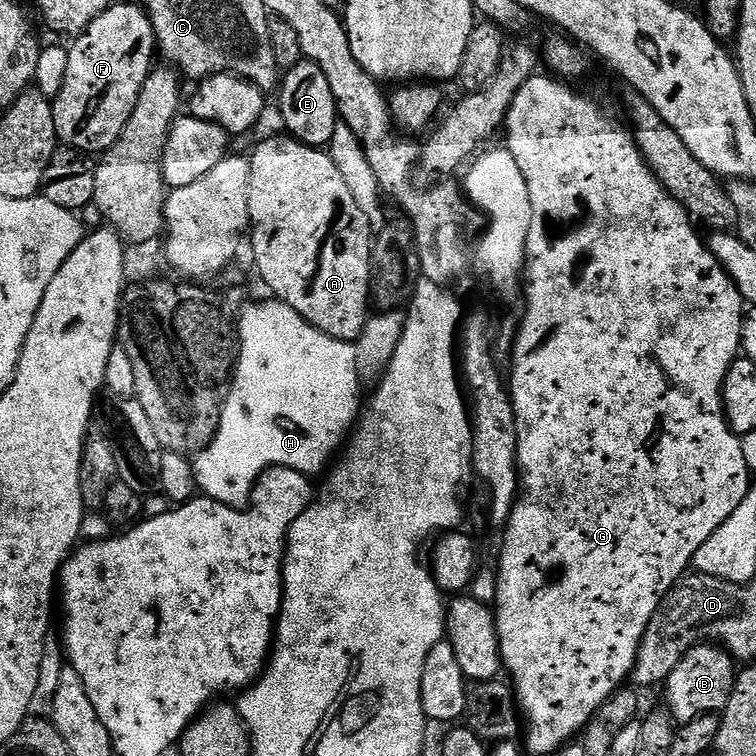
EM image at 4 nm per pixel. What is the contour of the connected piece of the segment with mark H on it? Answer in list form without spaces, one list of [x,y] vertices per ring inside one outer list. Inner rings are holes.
[[[280,300],[250,308],[244,316],[243,334],[244,358],[236,393],[224,404],[215,438],[195,457],[193,465],[199,491],[207,499],[237,510],[251,503],[252,490],[267,468],[294,469],[307,476],[323,473],[329,467],[328,460],[335,454],[336,447],[345,443],[362,412],[362,383],[355,369],[355,350],[351,343],[319,332]]]

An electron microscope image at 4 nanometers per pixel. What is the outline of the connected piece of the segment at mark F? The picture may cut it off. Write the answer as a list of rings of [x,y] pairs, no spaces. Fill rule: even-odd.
[[[118,2],[98,14],[98,18],[94,18],[90,26],[79,33],[71,44],[67,49],[69,62],[66,63],[64,77],[55,89],[54,99],[51,101],[56,139],[63,147],[65,144],[80,152],[103,154],[110,146],[114,146],[114,142],[122,134],[135,103],[138,102],[139,91],[154,68],[152,55],[155,57],[158,52],[154,26],[139,3]]]

